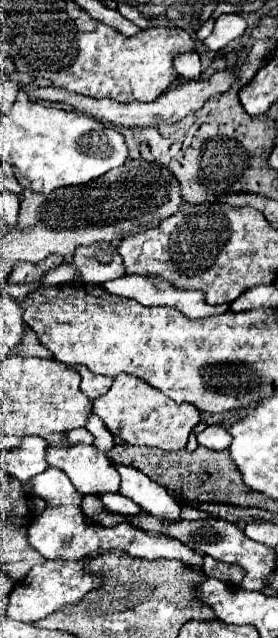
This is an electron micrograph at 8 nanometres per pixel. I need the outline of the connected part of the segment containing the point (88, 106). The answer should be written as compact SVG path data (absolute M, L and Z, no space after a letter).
M224 69L220 73L214 73L208 81L188 81L184 85L176 85L172 87L170 91L166 91L164 95L160 95L156 101L150 101L150 103L142 103L142 101L132 101L132 103L116 103L114 99L92 99L92 97L84 97L84 95L76 95L76 93L70 93L70 91L60 91L56 87L48 87L48 89L32 89L30 85L22 85L26 89L26 93L36 101L36 99L44 99L44 101L64 101L68 103L70 107L74 107L76 111L84 113L84 115L90 115L90 117L96 117L104 123L110 123L110 125L122 125L122 127L150 127L150 125L160 125L160 123L176 123L176 121L182 121L188 113L194 113L198 111L206 101L208 97L216 95L216 93L222 93L226 91L232 81L234 81L234 73L232 69Z

